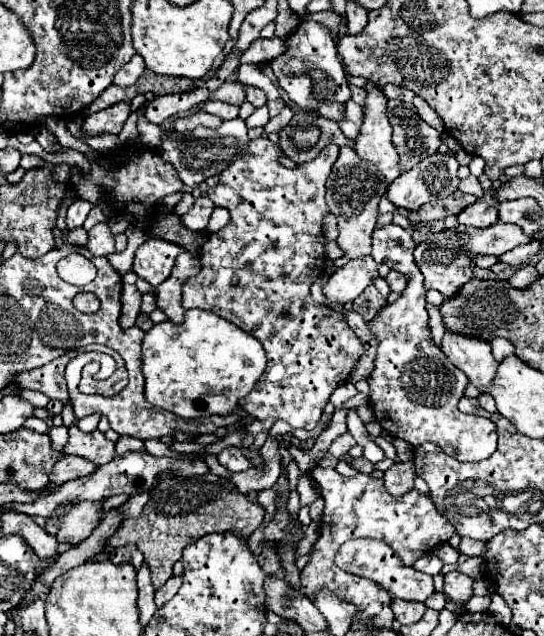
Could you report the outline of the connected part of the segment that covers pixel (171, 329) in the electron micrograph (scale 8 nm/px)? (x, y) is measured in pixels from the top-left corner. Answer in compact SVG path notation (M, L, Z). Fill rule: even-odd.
M188 309L180 325L172 321L152 325L142 339L144 397L182 419L238 415L240 399L252 391L264 369L266 355L260 341L202 309Z

